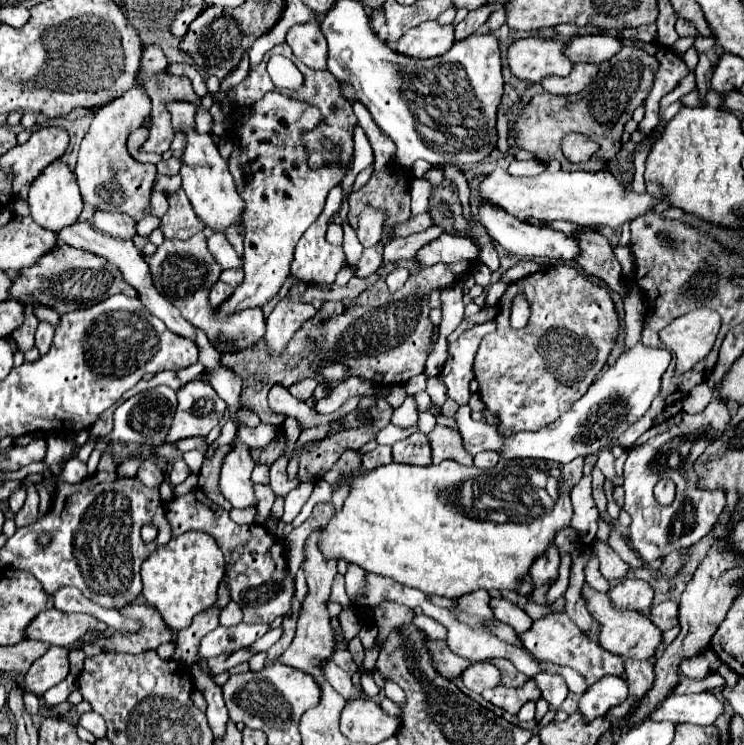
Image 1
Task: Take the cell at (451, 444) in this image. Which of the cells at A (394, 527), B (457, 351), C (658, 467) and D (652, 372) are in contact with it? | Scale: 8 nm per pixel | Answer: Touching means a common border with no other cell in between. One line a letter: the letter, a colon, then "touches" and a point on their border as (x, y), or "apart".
A: touches (453, 461)
B: apart
C: apart
D: touches (462, 444)

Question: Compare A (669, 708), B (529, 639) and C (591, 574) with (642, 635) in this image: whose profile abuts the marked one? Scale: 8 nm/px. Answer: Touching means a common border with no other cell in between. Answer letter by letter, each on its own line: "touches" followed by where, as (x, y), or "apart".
A: apart
B: touches (607, 650)
C: touches (595, 588)

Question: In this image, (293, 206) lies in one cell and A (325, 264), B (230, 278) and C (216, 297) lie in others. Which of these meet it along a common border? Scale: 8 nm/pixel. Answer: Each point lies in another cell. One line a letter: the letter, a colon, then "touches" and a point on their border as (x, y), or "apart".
A: touches (309, 226)
B: touches (243, 278)
C: touches (227, 298)

